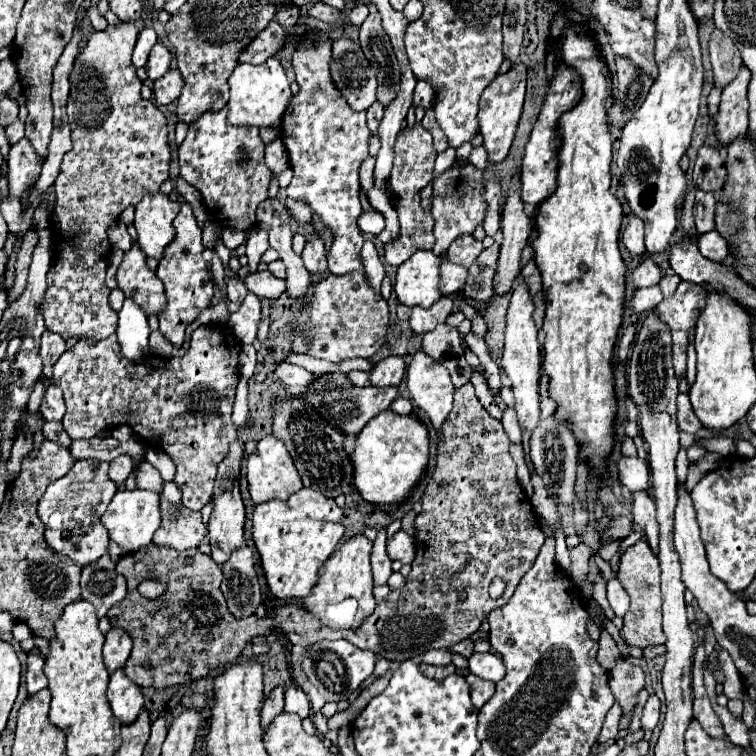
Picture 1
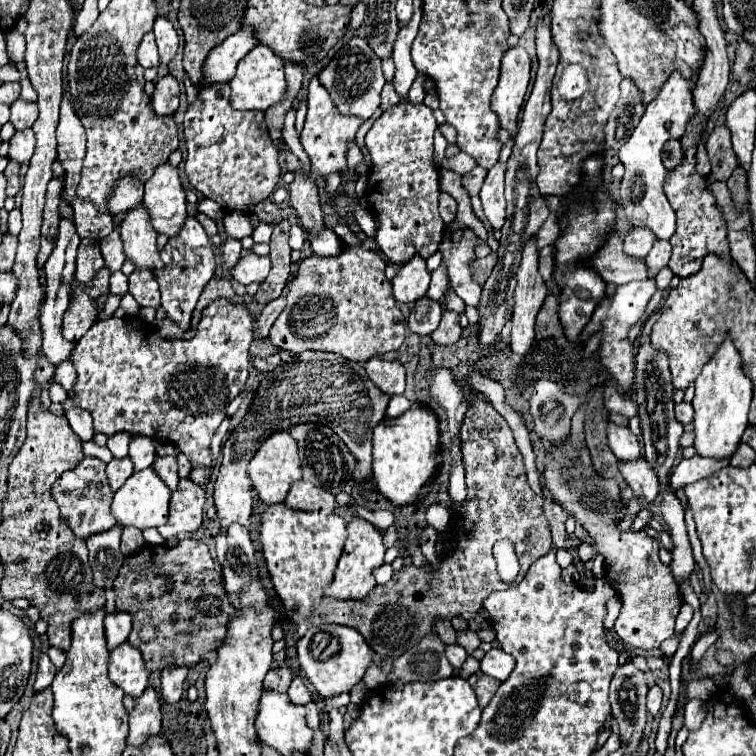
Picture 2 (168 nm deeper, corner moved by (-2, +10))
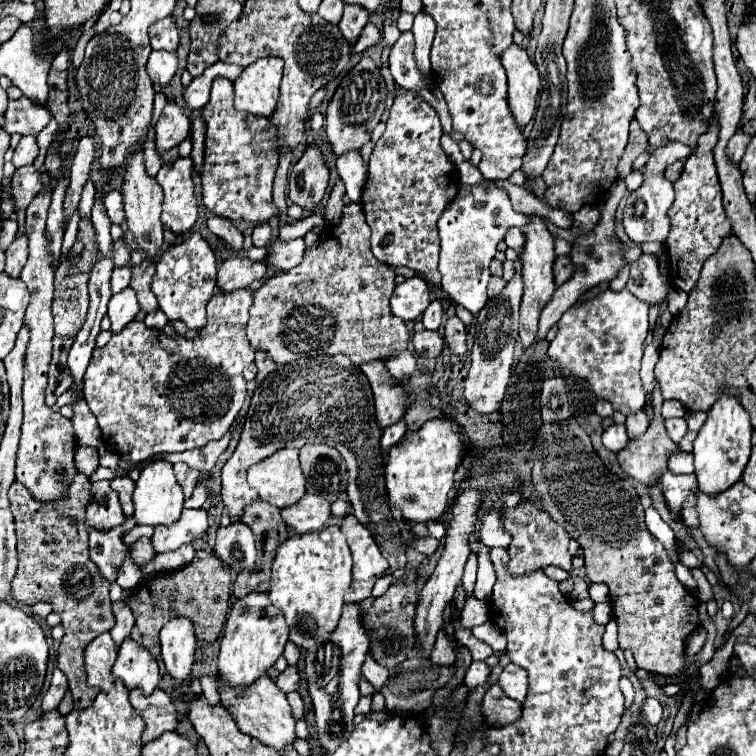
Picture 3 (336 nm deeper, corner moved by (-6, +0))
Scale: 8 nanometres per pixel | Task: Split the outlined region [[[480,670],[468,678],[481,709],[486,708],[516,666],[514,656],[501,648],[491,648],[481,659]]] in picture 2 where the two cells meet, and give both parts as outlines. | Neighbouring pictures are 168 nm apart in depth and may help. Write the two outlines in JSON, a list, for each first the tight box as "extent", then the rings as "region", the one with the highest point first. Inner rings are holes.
[{"extent":[480,648,516,683],"region":[[[491,648],[481,659],[480,670],[500,683],[506,681],[516,666],[514,656],[504,652],[501,648]]]},{"extent":[467,670,501,709],"region":[[[481,670],[472,674],[467,680],[470,686],[472,686],[472,689],[474,689],[475,697],[477,697],[481,709],[488,706],[488,703],[492,701],[493,696],[498,691],[498,687],[501,686],[499,680],[487,676]]]}]

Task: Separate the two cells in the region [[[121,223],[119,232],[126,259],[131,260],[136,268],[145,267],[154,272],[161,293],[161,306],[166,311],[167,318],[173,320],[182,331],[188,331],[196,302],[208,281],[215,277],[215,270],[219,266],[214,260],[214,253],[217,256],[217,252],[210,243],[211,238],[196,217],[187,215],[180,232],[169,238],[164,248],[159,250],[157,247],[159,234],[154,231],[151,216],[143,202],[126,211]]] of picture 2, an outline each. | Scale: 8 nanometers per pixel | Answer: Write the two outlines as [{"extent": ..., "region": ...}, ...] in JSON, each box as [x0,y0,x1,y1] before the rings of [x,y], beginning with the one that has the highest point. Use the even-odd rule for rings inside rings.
[{"extent":[119,202,163,271],"region":[[[140,202],[138,206],[134,206],[131,210],[126,211],[124,220],[122,220],[119,227],[119,232],[123,241],[123,248],[126,259],[129,259],[135,264],[136,268],[145,267],[150,271],[157,271],[163,269],[163,262],[159,255],[157,247],[157,234],[152,225],[151,216],[148,209],[144,207],[144,203]]]},{"extent":[154,215,219,331],"region":[[[187,215],[180,232],[169,238],[164,248],[159,250],[163,269],[155,271],[154,276],[159,284],[161,306],[166,311],[167,318],[173,320],[182,331],[190,329],[190,318],[196,308],[196,302],[206,284],[209,283],[208,281],[215,277],[215,270],[219,266],[219,263],[214,260],[214,253],[217,256],[217,252],[210,241],[211,238],[206,234],[198,219]]]}]

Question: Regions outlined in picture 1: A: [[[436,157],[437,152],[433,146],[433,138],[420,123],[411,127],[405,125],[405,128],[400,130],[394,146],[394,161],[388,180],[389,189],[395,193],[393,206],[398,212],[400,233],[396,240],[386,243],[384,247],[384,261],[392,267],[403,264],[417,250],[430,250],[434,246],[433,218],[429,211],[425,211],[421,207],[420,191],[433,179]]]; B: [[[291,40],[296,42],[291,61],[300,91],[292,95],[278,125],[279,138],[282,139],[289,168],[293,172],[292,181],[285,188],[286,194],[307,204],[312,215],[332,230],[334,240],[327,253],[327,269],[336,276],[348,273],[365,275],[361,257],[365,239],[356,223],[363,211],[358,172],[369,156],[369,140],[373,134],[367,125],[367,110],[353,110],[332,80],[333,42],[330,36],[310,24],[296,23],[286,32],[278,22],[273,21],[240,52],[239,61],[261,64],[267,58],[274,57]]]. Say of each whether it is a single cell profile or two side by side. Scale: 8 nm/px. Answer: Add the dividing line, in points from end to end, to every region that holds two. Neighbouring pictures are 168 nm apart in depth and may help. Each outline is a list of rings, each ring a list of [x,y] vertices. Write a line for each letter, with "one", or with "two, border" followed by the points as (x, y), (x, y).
A: one
B: one

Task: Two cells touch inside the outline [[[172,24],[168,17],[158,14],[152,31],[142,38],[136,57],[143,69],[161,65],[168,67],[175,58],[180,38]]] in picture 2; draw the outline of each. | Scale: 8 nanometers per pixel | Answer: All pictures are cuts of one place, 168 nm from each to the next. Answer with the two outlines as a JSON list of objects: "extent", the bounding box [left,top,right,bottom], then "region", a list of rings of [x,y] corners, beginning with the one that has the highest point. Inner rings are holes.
[{"extent":[152,14,180,67],"region":[[[158,14],[152,28],[161,58],[161,65],[165,67],[168,67],[171,60],[175,58],[177,50],[179,50],[180,38],[172,24],[168,17]]]},{"extent":[136,31,161,69],"region":[[[152,31],[145,34],[142,38],[137,48],[136,57],[139,66],[142,66],[143,69],[161,66],[158,46]]]}]

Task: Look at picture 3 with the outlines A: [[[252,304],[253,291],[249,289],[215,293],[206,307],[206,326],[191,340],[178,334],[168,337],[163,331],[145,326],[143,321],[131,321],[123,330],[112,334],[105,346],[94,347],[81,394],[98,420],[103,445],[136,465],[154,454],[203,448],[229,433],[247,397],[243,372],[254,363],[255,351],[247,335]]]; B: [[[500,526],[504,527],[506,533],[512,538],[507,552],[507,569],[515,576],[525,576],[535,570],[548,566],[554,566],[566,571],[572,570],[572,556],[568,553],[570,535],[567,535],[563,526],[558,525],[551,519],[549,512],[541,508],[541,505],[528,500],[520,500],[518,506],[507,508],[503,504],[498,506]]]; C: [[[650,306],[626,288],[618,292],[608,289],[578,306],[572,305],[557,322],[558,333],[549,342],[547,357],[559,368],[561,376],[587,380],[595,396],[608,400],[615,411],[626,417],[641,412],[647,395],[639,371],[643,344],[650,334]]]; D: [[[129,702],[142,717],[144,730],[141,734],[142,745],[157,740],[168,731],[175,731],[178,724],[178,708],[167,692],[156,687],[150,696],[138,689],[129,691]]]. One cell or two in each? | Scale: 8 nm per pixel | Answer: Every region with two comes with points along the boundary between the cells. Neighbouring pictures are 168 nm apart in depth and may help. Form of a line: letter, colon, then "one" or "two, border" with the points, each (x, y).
A: one
B: one
C: one
D: one

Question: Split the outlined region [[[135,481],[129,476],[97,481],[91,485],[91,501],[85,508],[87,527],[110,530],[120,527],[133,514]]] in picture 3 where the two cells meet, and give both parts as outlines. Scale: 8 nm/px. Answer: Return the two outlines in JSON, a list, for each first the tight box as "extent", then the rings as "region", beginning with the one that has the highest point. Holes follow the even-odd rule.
[{"extent":[109,476,135,517],"region":[[[129,476],[115,477],[109,482],[111,488],[118,493],[122,511],[126,517],[133,514],[132,496],[135,490],[135,481]]]},{"extent":[85,480,126,531],"region":[[[108,480],[91,485],[91,501],[85,508],[87,527],[101,531],[110,530],[120,527],[126,518],[118,493],[111,488]]]}]

